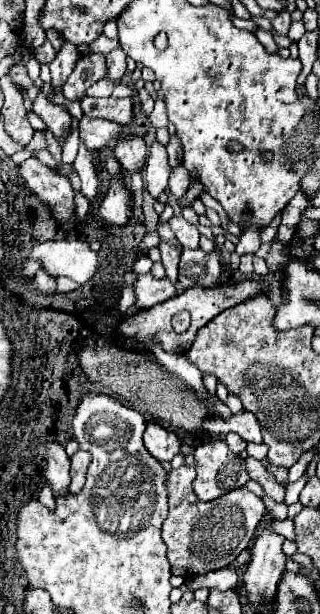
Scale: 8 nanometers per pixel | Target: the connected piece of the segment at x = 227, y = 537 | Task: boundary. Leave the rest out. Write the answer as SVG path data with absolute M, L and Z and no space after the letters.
M180 467L168 471L166 479L170 513L162 525L162 539L168 545L166 557L172 565L172 575L182 575L182 577L188 577L192 573L198 575L206 571L216 571L232 565L238 553L246 549L256 525L266 513L262 499L250 493L246 487L234 489L210 503L202 503L194 495L192 485L186 483L192 481L192 477L194 477L194 467Z

